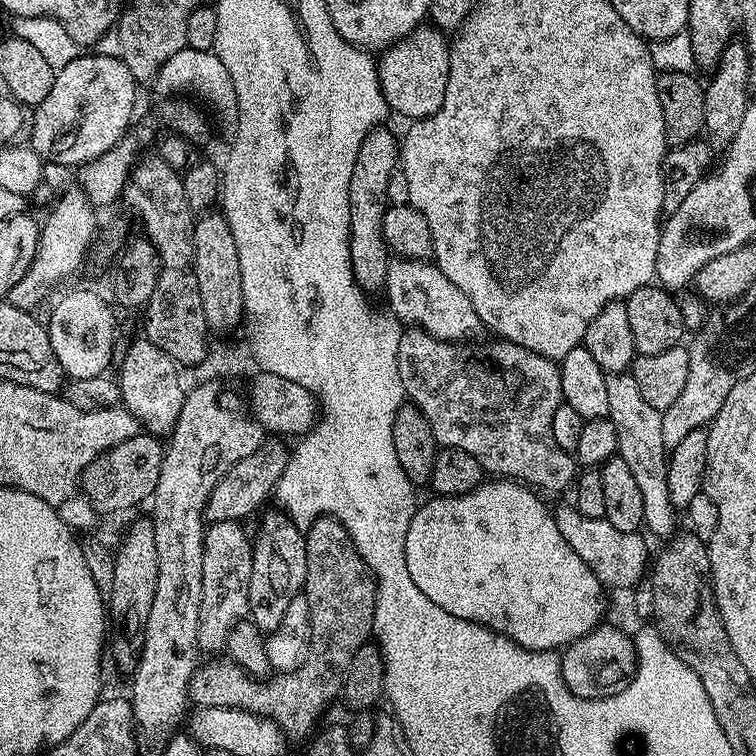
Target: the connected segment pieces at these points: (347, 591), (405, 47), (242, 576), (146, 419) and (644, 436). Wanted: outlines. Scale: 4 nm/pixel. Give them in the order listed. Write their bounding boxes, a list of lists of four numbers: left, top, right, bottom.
[[188,516,376,733],[376,26,450,122],[198,520,253,654],[116,337,186,438],[606,374,677,538]]

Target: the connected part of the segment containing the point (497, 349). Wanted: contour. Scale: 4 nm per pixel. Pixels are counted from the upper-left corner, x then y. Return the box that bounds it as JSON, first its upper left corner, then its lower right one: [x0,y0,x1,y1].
[398,326,574,486]

